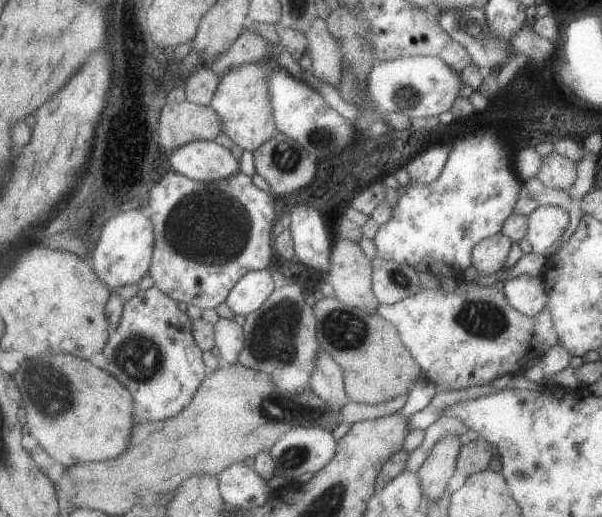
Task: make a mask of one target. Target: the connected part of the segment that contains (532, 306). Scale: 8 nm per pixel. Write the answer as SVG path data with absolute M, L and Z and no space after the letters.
M519 275L504 281L499 286L509 304L528 317L534 317L547 305L548 296L543 277Z

